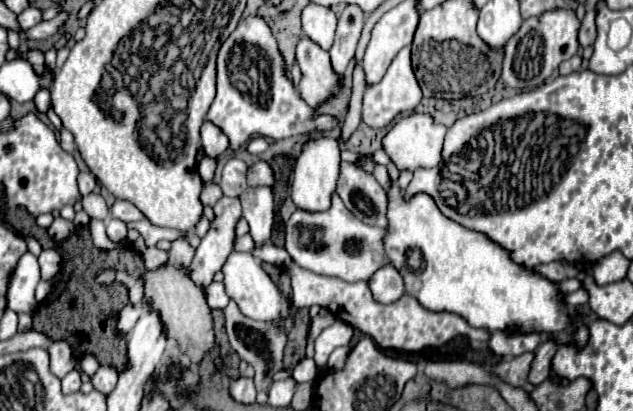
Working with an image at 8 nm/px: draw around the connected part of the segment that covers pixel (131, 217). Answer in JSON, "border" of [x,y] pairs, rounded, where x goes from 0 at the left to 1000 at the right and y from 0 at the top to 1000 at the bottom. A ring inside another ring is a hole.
{"border":[[[180,487],[180,496],[174,501],[174,526],[177,530],[186,530],[193,540],[215,540],[215,535],[224,535],[227,526],[221,521],[221,511],[215,501],[209,501],[205,491],[199,487]]]}

